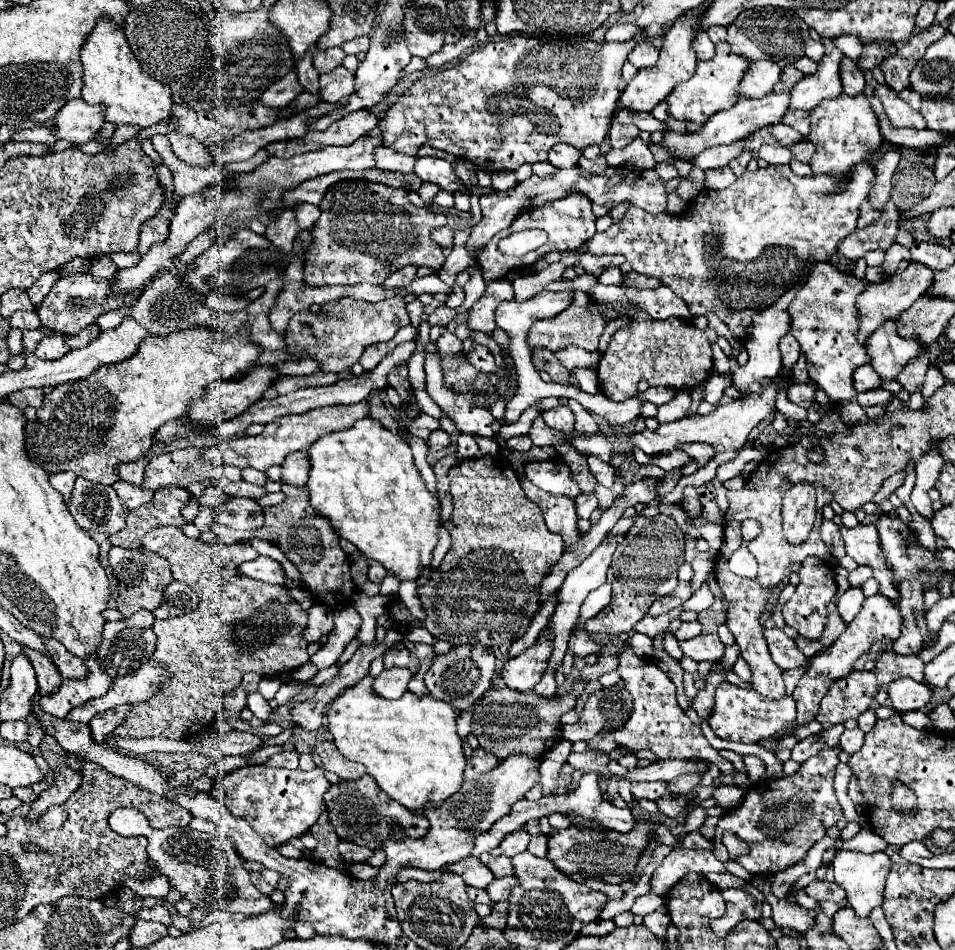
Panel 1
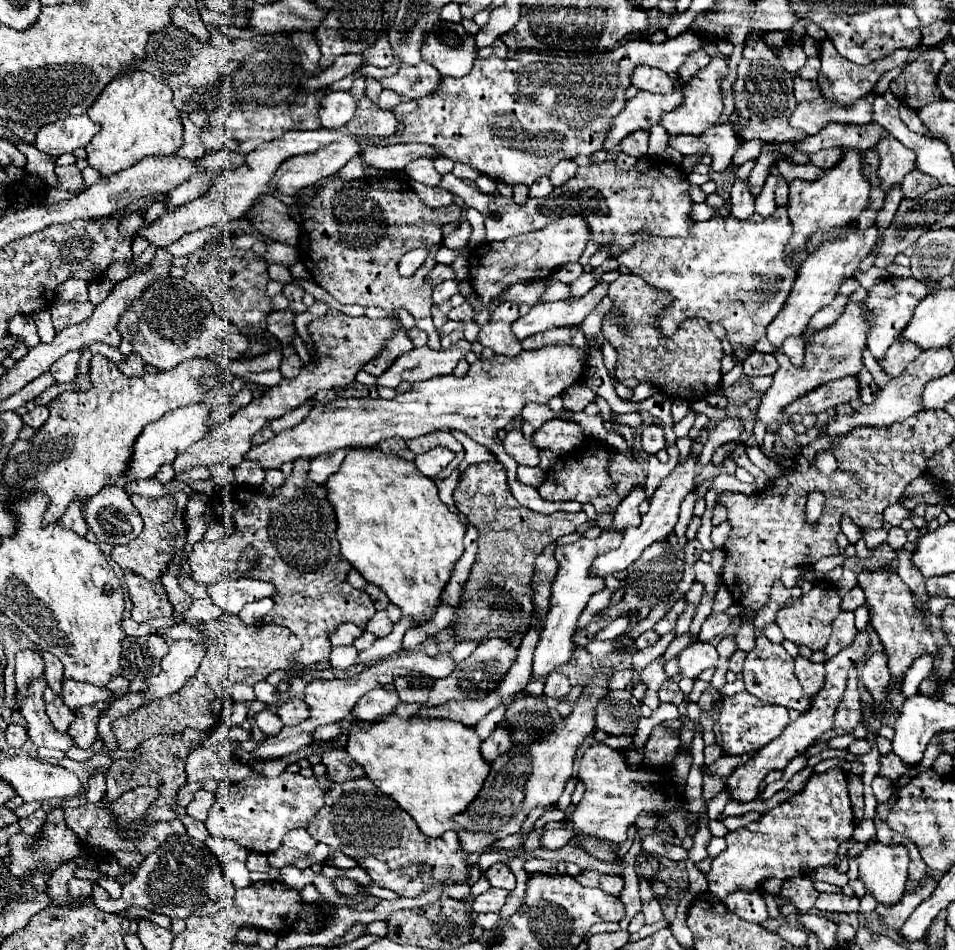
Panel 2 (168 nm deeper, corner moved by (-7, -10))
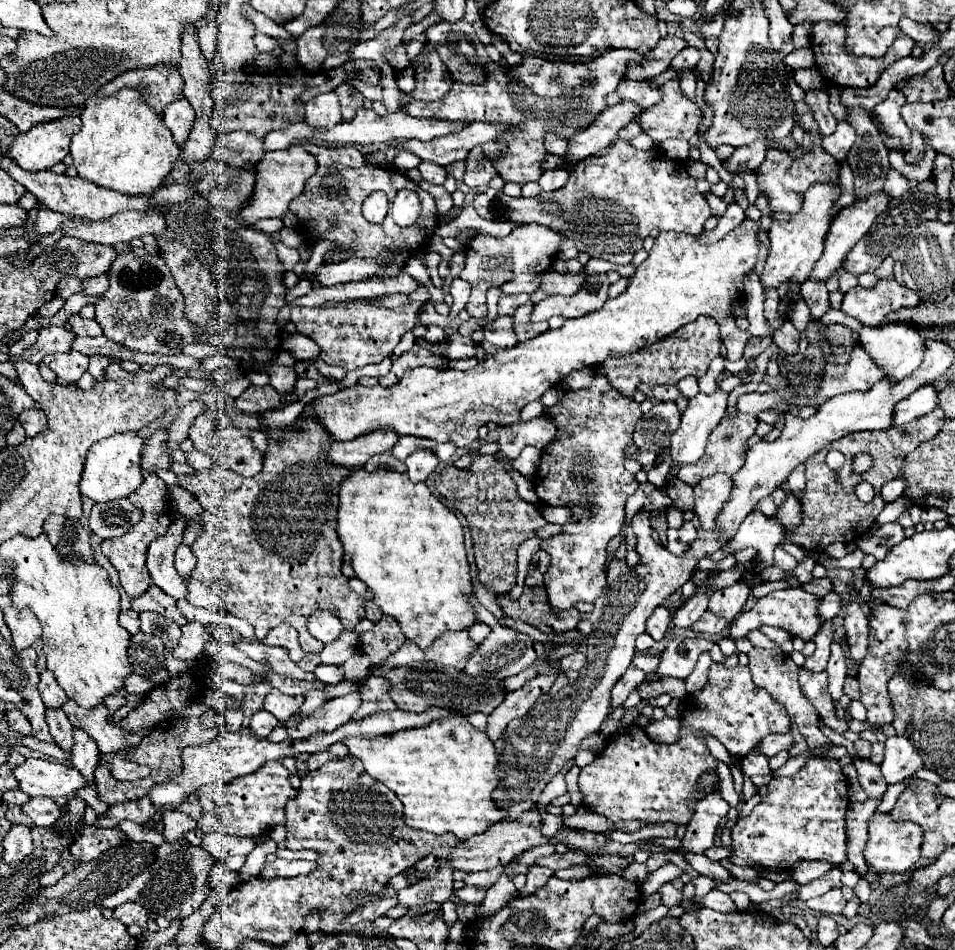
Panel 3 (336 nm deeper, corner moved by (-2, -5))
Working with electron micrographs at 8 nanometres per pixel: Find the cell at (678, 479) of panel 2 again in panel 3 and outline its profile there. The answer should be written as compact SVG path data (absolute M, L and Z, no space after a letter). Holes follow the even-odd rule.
M721 387L715 393L699 393L689 401L689 407L681 415L679 429L671 435L671 477L675 475L675 463L695 463L701 459L707 447L707 439L727 409L729 393Z

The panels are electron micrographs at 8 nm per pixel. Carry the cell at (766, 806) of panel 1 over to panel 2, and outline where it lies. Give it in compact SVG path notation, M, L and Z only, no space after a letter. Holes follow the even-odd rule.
M830 768L824 774L812 774L810 780L806 782L806 786L800 792L796 792L788 802L778 804L776 808L764 812L756 822L752 822L740 830L728 832L724 836L728 848L712 860L712 870L706 876L708 890L714 896L718 896L720 900L724 900L728 894L732 894L736 890L756 890L768 878L788 880L794 876L806 876L812 870L826 866L826 864L838 866L836 848L840 842L848 840L852 836L852 832L854 832L854 814L852 814L850 798L848 798L846 772L842 768Z

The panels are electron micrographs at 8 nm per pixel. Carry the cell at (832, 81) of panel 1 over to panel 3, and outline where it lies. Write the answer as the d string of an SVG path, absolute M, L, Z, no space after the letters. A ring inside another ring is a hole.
M813 23L813 35L811 35L811 49L815 53L815 61L819 65L819 71L823 73L823 77L833 83L833 85L841 85L841 87L873 87L873 83L877 83L881 71L885 71L885 67L889 67L891 63L895 63L901 57L909 57L911 49L915 45L913 39L909 39L907 35L899 35L893 43L893 47L889 47L889 51L881 57L881 59L865 59L865 57L855 57L845 49L845 39L847 39L847 31L841 23Z

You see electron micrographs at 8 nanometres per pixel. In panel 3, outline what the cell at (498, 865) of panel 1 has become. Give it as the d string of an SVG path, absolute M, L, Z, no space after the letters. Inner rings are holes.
M493 867L489 871L479 871L479 873L469 873L465 877L465 883L467 885L479 885L479 887L489 889L489 887L495 885L495 881L501 877L501 873L503 873L503 867Z

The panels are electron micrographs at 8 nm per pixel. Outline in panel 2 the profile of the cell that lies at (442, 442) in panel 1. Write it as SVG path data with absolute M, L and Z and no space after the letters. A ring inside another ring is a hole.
M432 448L430 452L416 456L414 462L424 476L434 478L440 470L444 470L452 462L452 458L454 458L454 452L450 452L448 448Z

